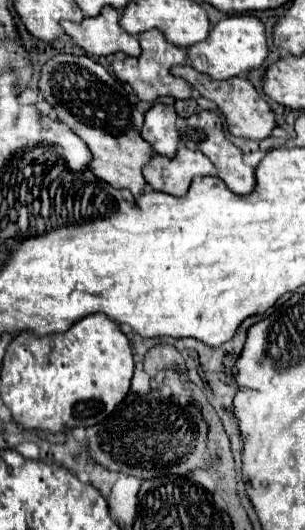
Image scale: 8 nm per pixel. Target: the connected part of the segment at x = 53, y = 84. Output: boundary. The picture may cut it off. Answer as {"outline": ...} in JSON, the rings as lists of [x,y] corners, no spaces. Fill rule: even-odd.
{"outline":[[[63,53],[43,65],[39,89],[57,109],[59,121],[77,133],[91,149],[93,159],[89,169],[117,189],[127,189],[135,197],[143,195],[147,189],[143,167],[153,159],[153,151],[139,135],[143,127],[143,113],[131,103],[123,85],[117,79],[111,79],[111,73],[97,61]]]}

